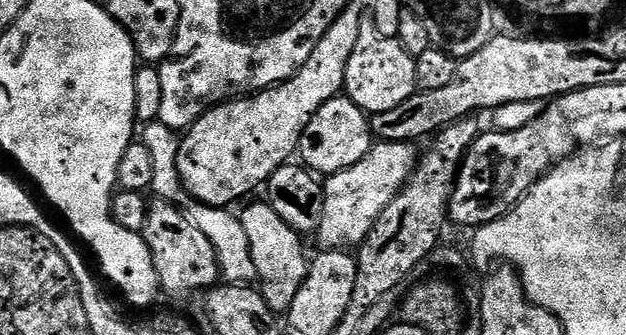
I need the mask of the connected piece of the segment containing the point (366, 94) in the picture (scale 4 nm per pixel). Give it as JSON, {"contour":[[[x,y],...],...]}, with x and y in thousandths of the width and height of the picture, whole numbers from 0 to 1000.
{"contour":[[[577,72],[572,128],[565,140],[565,164],[559,164],[550,227],[548,275],[553,287],[593,343],[636,319],[636,307],[642,307],[642,296],[655,296],[666,263],[665,173],[645,149],[634,113],[612,110],[599,72]]]}

